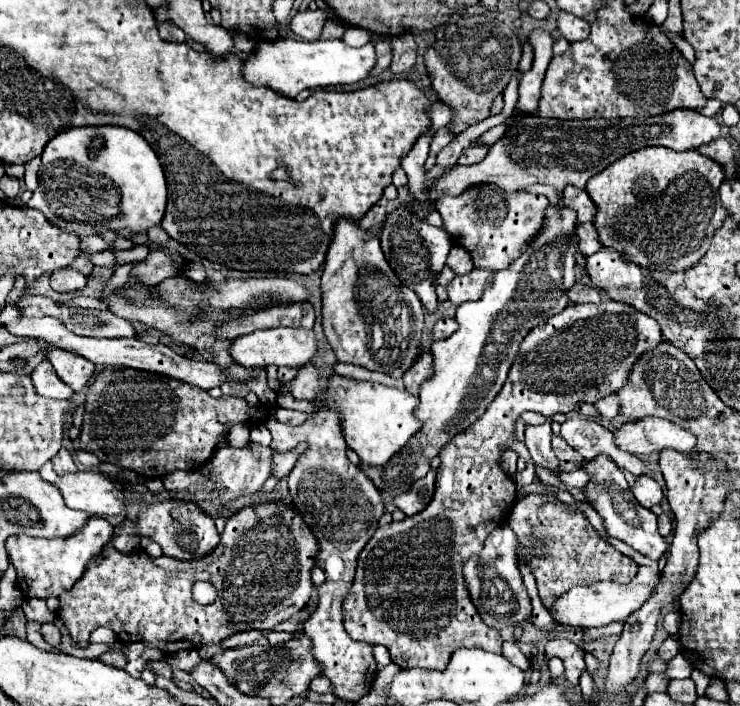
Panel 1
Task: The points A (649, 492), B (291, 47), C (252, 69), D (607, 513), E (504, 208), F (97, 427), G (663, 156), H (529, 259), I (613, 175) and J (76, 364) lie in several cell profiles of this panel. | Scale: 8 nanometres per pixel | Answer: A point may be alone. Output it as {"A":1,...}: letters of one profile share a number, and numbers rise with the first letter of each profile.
{"A":1,"B":2,"C":2,"D":3,"E":4,"F":5,"G":6,"H":7,"I":6,"J":8}

